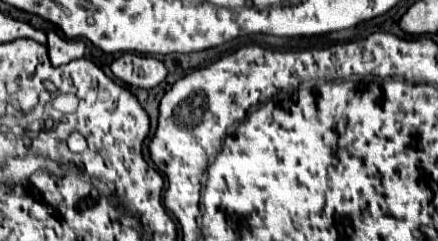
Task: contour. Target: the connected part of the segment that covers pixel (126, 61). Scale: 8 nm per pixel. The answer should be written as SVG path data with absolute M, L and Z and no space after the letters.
M124 53L110 65L110 69L126 85L146 87L146 89L160 85L168 73L162 61L134 53Z

